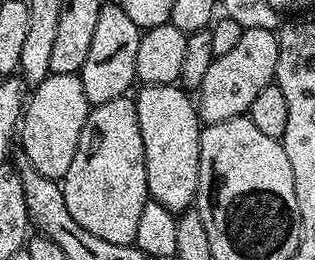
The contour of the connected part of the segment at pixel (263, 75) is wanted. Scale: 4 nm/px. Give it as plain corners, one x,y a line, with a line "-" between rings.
243,28
240,42
228,54
214,57
212,66
204,73
204,82
196,89
196,107
198,118
203,125
216,122
228,122
228,118
236,118
249,113
252,102
264,90
264,86
275,83
276,62
278,61
278,33
272,29

